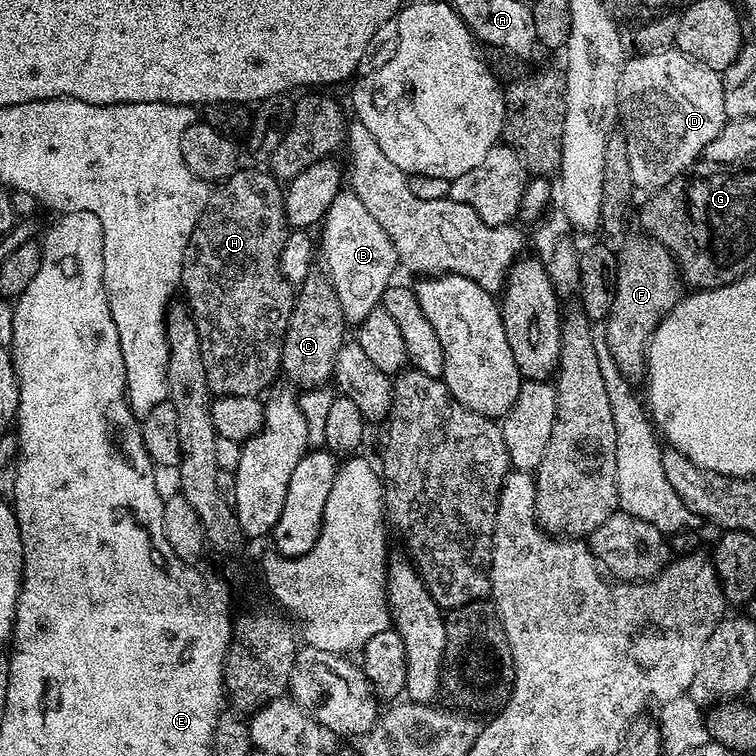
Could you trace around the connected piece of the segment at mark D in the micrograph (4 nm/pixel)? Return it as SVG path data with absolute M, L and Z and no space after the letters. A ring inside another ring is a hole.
M679 50L633 57L625 63L620 79L618 127L625 132L635 187L644 194L655 194L703 157L706 146L718 138L729 117L724 109L721 73L710 66Z

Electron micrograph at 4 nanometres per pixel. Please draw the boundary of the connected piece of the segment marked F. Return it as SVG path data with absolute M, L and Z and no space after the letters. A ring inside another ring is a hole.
M640 234L637 240L629 239L619 249L618 257L614 304L602 331L609 340L610 354L621 374L627 378L643 377L646 372L648 339L665 314L674 310L682 298L682 277L672 253L644 234Z

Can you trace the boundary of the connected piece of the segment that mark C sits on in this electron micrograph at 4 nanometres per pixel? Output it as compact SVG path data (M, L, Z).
M311 271L299 285L294 310L283 338L280 359L281 371L285 378L287 376L291 385L300 386L298 388L302 390L325 387L333 379L337 354L346 340L346 321L342 314L341 302L338 301L327 275L318 272Z

